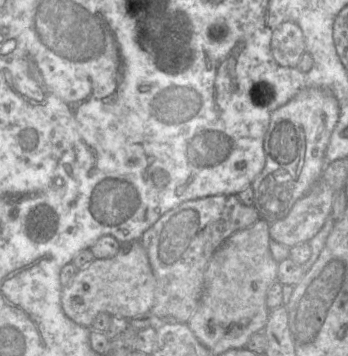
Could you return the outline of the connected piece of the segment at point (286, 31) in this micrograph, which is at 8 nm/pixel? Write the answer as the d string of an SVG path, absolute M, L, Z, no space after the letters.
M284 22L276 27L271 37L271 53L277 64L308 72L313 60L305 48L302 30L293 22Z

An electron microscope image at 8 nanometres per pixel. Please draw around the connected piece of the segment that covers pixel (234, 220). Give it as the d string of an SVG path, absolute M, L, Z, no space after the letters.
M215 195L185 201L163 214L146 230L140 242L147 252L156 285L150 310L151 326L157 330L166 323L187 323L195 312L204 288L204 274L214 252L236 231L252 226L260 219L254 206L247 206L237 195Z

